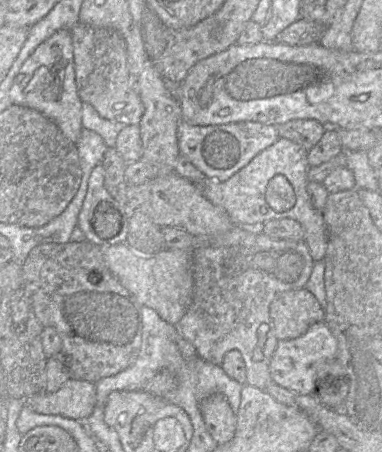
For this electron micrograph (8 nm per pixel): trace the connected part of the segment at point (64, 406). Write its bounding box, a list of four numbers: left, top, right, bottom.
[24,378,96,420]

